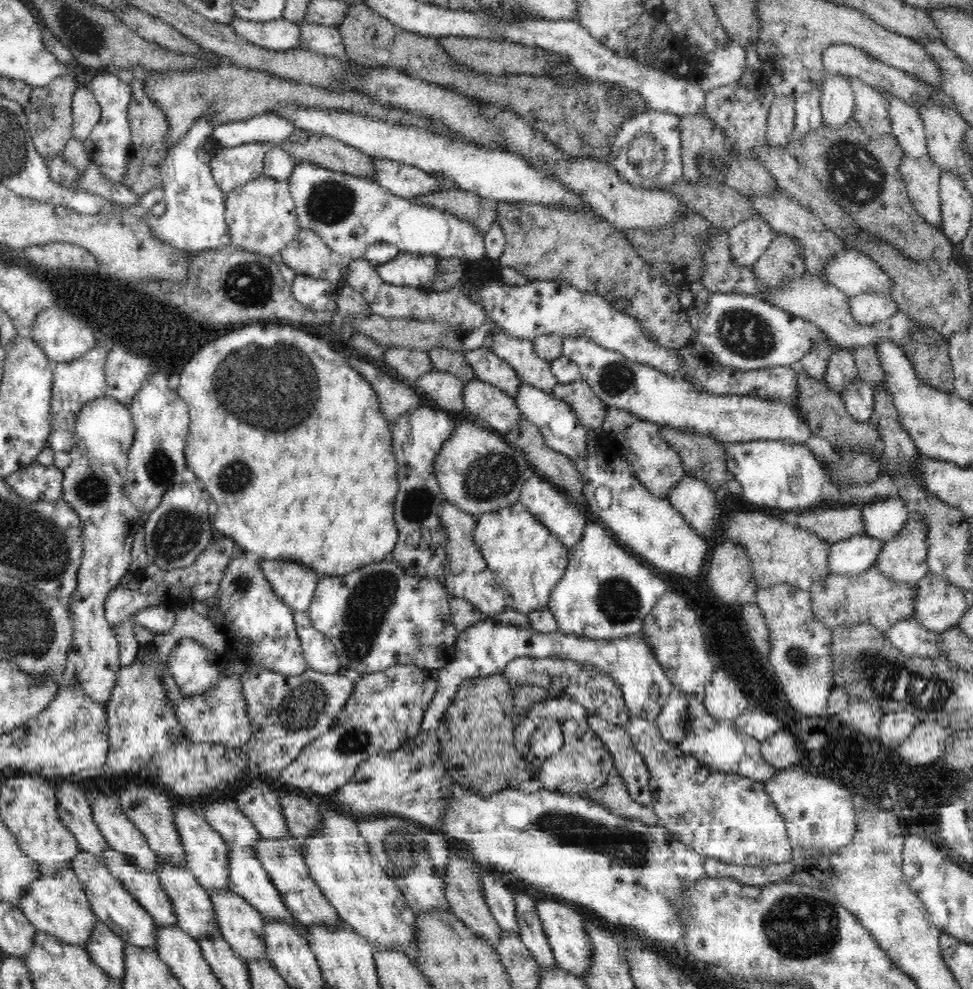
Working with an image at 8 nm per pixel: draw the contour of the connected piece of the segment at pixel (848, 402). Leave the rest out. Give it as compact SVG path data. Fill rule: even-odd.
M856 378L852 384L848 384L842 392L846 410L850 417L858 423L869 423L874 412L874 390L871 384Z

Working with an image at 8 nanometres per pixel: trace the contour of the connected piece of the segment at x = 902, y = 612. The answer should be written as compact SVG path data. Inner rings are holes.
M874 567L856 576L834 573L826 575L812 583L808 591L811 596L811 612L828 628L868 623L885 633L898 620L913 616L916 589L916 584L898 584Z

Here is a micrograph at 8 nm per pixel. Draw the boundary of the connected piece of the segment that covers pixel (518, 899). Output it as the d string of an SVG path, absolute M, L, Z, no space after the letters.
M514 893L513 899L516 904L516 921L521 941L529 948L541 967L544 969L558 967L552 947L544 934L542 921L536 913L535 901L523 893Z

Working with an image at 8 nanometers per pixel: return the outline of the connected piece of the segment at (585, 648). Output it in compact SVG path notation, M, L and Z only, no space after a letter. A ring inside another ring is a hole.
M496 620L476 623L459 632L453 661L437 670L437 690L430 706L424 712L420 733L437 734L444 713L464 680L502 673L509 662L516 658L543 659L550 657L551 654L560 659L572 659L584 667L586 665L596 667L600 673L610 675L624 695L626 706L630 711L629 715L655 721L664 704L668 702L674 688L648 643L650 642L642 631L639 634L622 636L616 640L598 640L592 637L569 635L560 629L544 634L532 627L502 624Z

